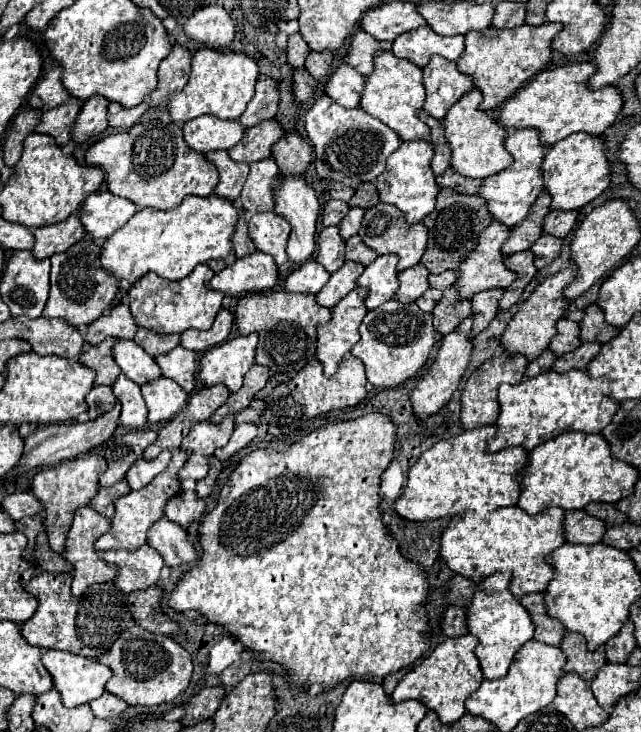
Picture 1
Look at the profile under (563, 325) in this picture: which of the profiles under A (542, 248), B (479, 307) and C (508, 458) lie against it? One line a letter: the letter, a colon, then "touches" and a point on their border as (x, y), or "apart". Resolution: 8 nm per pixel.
A: apart
B: apart
C: apart

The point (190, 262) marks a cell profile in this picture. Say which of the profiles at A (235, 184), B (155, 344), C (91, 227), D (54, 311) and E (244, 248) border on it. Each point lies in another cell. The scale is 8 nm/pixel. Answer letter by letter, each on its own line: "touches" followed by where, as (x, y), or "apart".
A: touches (223, 198)
B: apart
C: touches (123, 225)
D: touches (103, 269)
E: touches (232, 233)

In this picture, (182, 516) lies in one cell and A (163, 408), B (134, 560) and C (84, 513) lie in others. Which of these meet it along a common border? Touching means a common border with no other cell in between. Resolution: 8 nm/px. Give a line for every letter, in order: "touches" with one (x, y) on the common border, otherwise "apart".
A: apart
B: apart
C: apart

